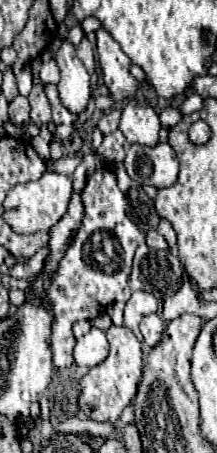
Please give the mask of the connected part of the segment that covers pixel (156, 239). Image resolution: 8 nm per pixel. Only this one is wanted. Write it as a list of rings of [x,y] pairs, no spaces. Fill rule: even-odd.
[[[150,229],[150,231],[146,233],[146,245],[150,245],[152,249],[168,249],[166,239],[164,239],[158,231],[154,231],[154,229]]]

